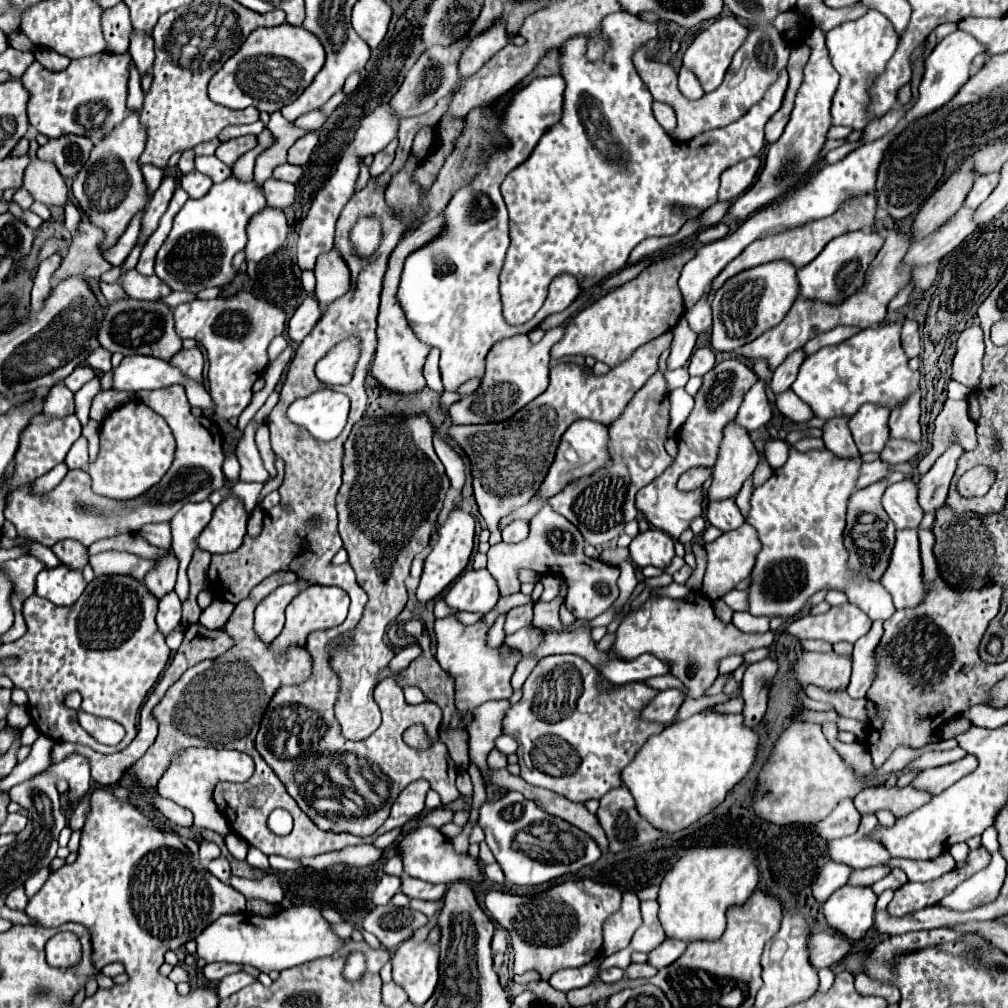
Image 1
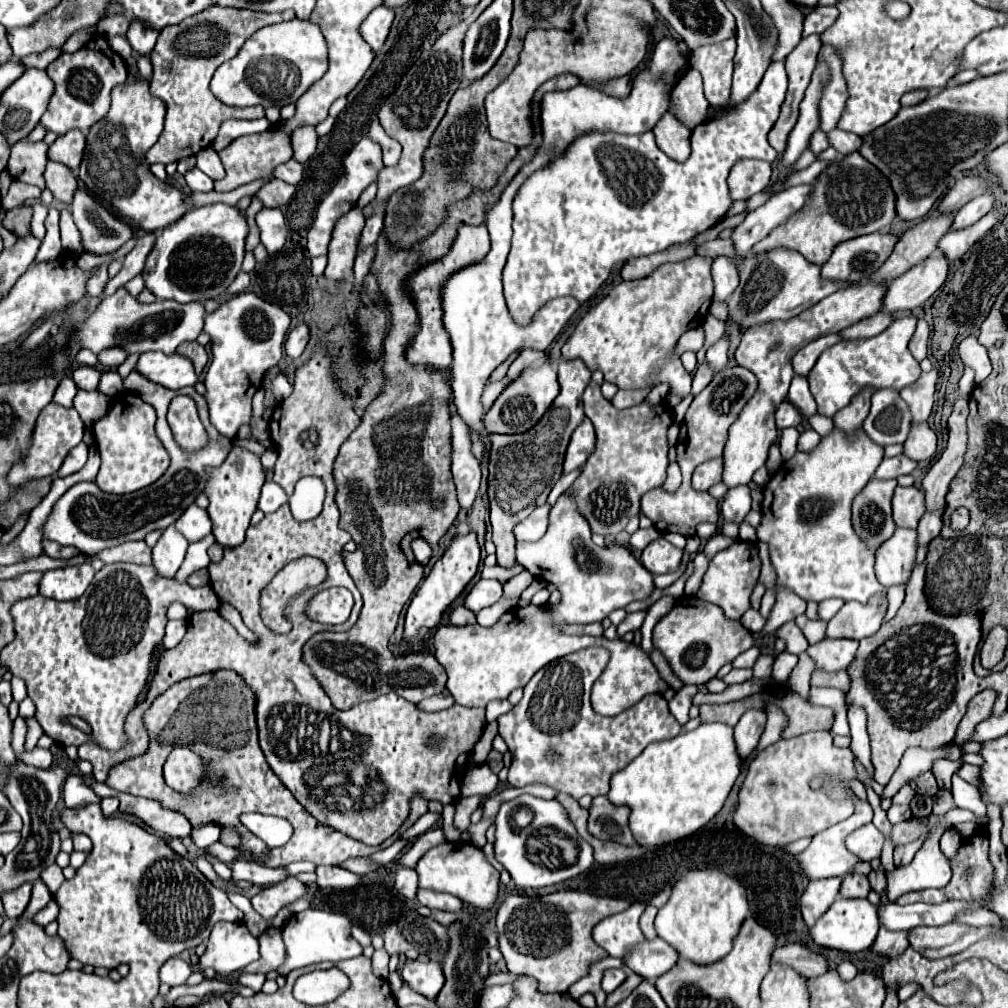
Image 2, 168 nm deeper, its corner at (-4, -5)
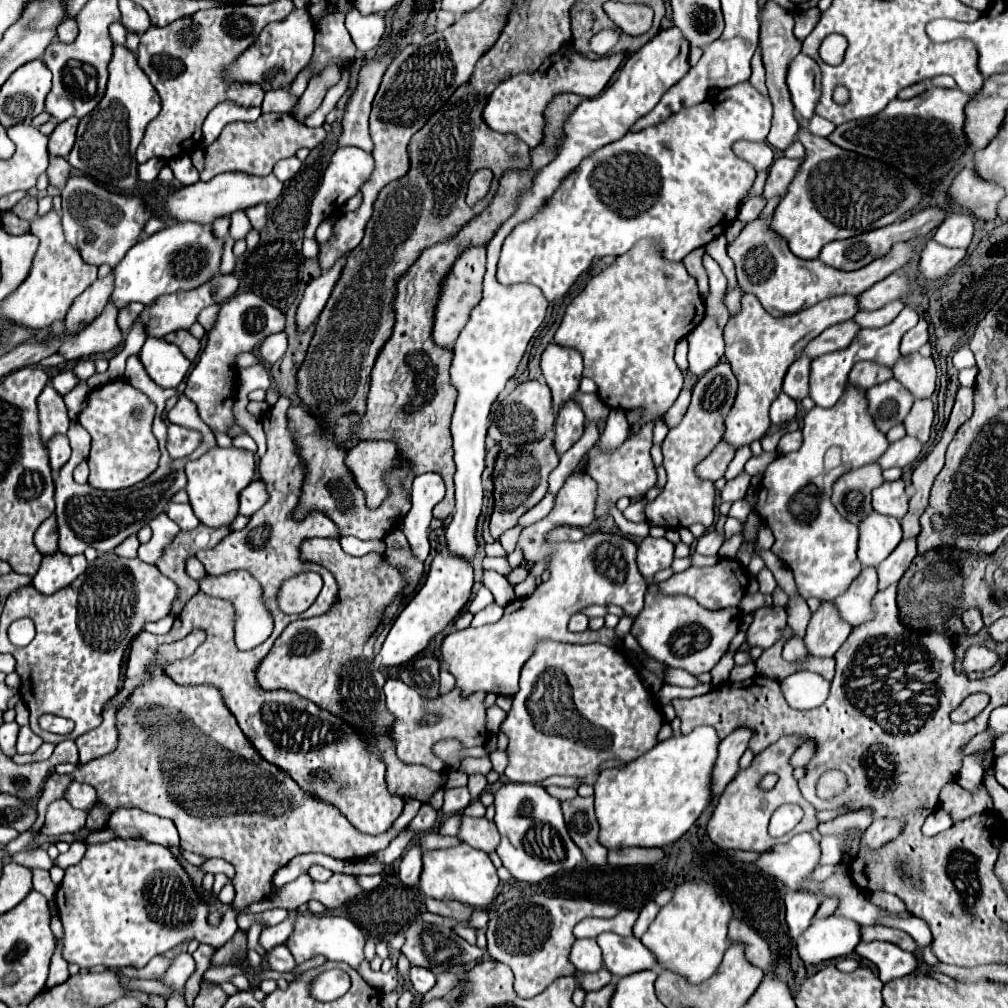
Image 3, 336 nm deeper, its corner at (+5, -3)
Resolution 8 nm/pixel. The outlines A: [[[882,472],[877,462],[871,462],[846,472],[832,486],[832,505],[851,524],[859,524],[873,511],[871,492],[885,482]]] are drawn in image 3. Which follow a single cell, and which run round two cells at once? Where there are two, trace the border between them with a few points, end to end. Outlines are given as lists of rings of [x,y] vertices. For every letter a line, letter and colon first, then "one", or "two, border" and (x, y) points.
A: one

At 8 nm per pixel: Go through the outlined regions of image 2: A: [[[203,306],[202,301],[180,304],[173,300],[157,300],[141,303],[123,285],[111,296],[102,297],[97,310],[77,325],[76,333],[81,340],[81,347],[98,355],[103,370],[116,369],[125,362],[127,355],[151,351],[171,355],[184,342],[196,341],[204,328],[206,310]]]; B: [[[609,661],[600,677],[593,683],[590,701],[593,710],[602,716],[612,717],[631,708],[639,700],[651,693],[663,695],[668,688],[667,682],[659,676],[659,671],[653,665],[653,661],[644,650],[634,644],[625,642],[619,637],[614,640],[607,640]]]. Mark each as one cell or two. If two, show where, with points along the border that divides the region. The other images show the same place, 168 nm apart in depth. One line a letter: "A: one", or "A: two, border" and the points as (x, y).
A: two, border (128, 354), (121, 347), (114, 346), (103, 350), (98, 355)
B: one

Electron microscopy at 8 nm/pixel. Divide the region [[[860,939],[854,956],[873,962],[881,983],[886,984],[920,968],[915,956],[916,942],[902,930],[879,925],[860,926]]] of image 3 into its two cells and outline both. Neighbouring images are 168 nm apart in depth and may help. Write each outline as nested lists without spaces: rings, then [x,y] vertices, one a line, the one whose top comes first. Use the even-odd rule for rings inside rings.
[[[875,925],[872,927],[860,926],[860,939],[862,942],[883,941],[896,944],[897,947],[908,952],[917,953],[918,949],[913,938],[902,930]]]
[[[883,941],[862,942],[856,945],[854,956],[867,958],[878,969],[881,983],[886,984],[896,978],[904,977],[920,968],[915,953],[902,950]]]

